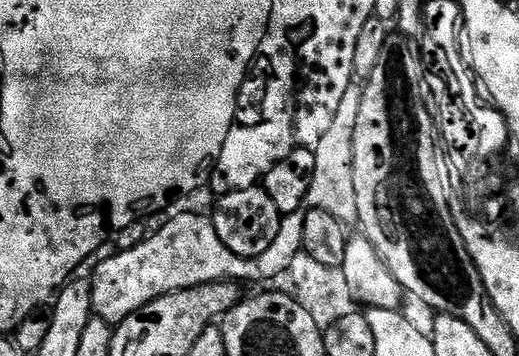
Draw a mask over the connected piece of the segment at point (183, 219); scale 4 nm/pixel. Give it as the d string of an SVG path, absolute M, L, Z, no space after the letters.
M180 213L172 217L157 233L149 235L145 241L108 257L96 269L96 277L91 278L92 283L92 311L95 316L103 317L109 323L119 323L131 313L136 313L146 303L158 299L175 289L189 289L195 285L205 285L211 281L225 279L241 279L240 277L253 277L258 274L259 267L255 260L240 259L239 252L228 249L220 238L216 229L216 222L210 216L203 217L200 213Z

